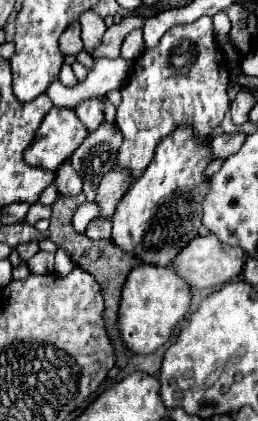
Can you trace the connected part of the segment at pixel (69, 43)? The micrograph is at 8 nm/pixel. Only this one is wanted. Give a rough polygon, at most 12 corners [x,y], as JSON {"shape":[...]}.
{"shape":[[74,21],[60,37],[64,55],[82,51],[80,23]]}

